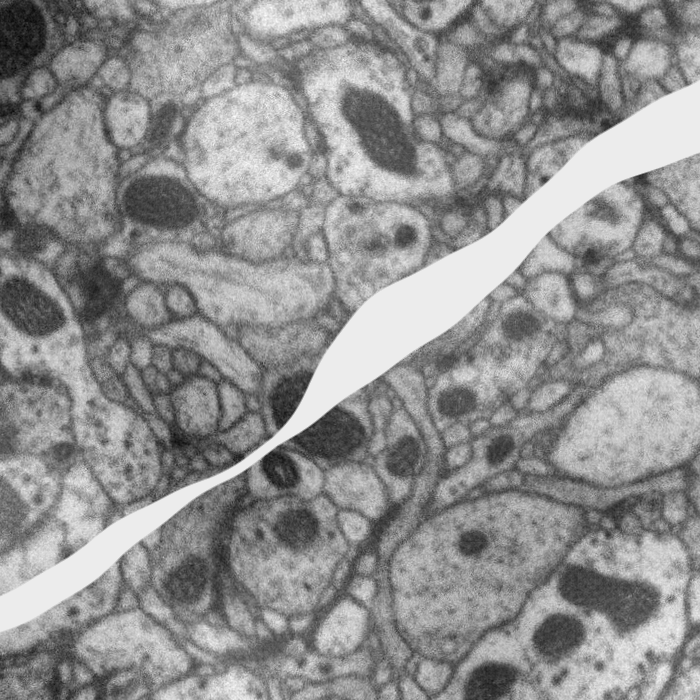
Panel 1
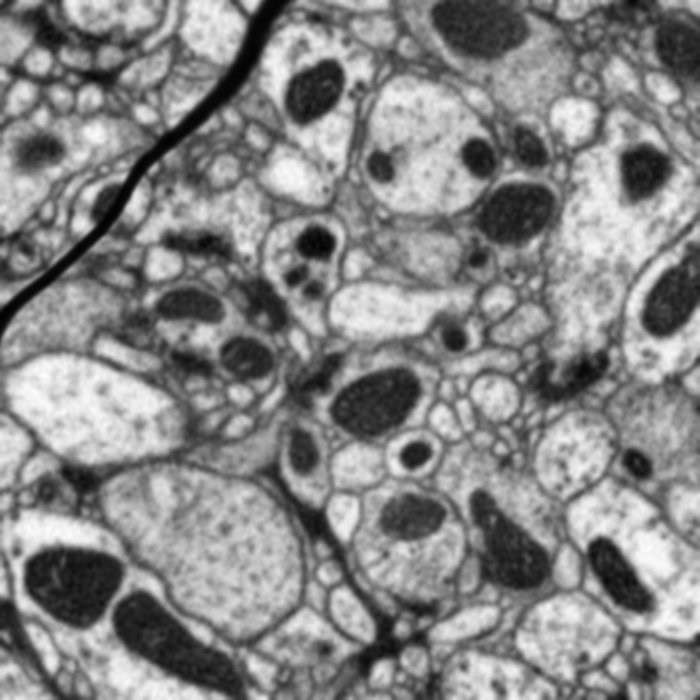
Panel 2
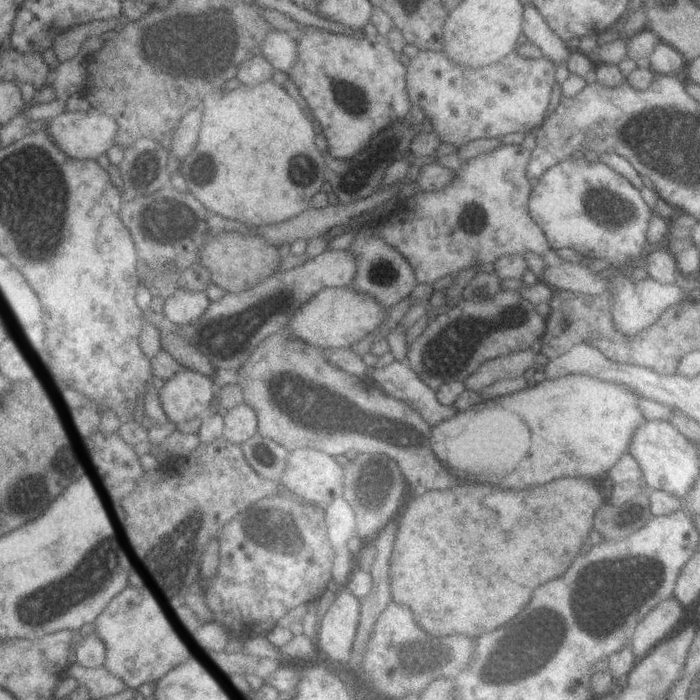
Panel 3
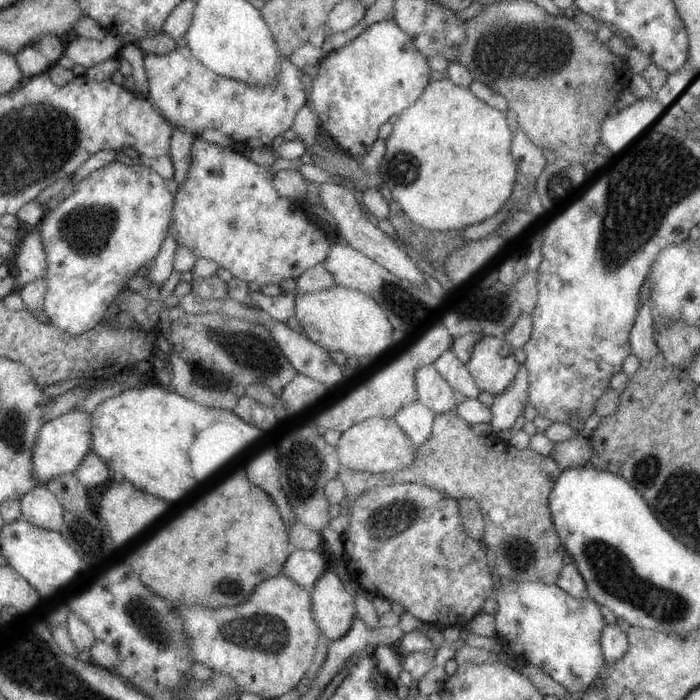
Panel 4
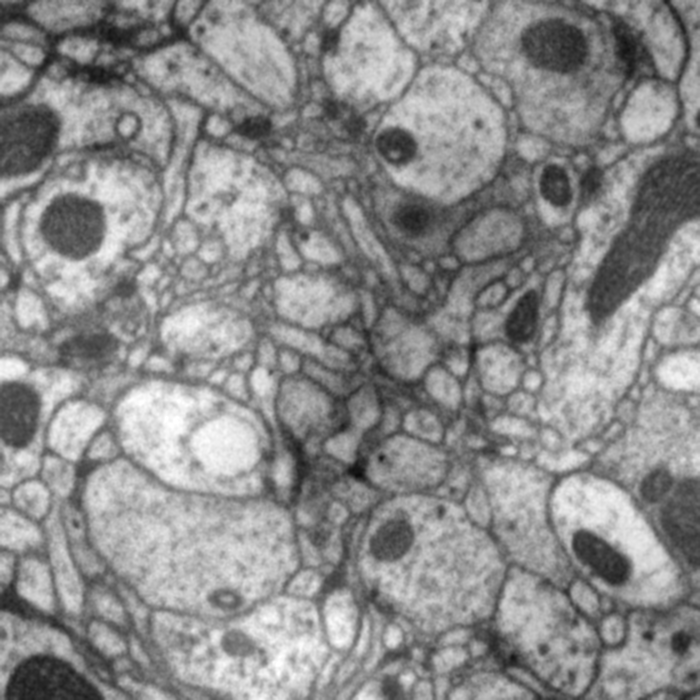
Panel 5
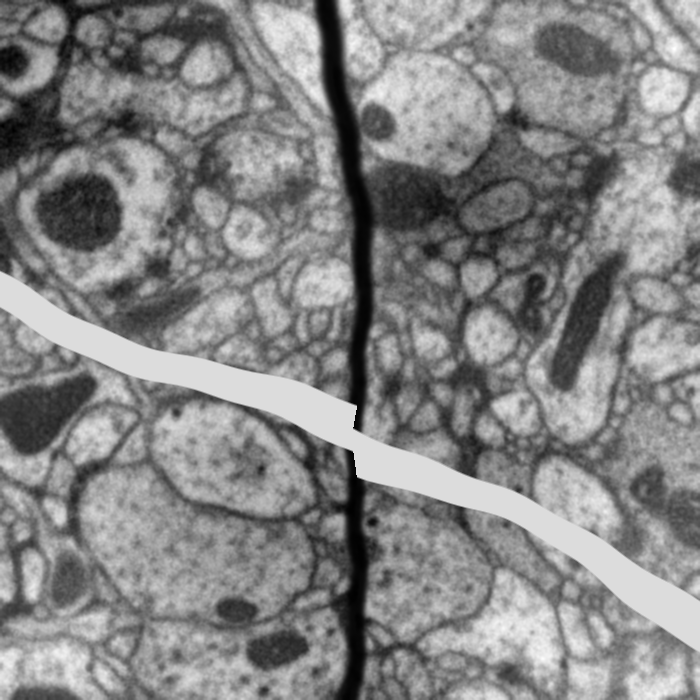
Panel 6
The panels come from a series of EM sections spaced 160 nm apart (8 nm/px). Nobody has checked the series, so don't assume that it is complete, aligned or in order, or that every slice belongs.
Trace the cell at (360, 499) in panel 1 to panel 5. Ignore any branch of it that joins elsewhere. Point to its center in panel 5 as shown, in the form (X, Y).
(401, 464)

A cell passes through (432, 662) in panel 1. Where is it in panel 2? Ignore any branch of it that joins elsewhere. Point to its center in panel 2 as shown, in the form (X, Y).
(263, 673)

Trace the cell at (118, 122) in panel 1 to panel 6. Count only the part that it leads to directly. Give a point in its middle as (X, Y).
(661, 92)

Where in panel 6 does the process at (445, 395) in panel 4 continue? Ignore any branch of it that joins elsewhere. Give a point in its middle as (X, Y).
(430, 345)

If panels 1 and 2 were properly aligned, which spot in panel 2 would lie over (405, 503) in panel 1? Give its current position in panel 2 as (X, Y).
(296, 482)

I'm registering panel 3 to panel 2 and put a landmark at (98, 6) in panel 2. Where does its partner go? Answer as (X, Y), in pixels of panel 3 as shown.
(610, 0)

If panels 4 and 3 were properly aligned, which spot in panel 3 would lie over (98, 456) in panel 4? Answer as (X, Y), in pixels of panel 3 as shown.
(605, 449)

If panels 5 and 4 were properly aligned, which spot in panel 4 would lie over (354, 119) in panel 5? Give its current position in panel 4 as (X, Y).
(362, 129)

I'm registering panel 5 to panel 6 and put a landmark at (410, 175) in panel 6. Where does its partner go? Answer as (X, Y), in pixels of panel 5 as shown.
(427, 192)

